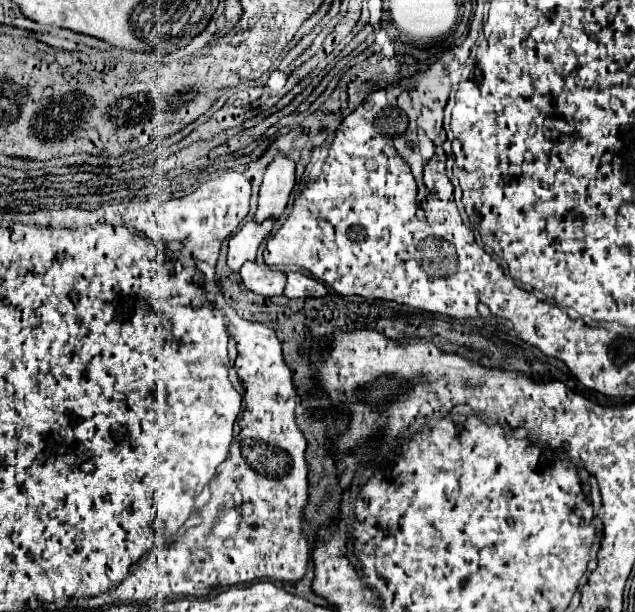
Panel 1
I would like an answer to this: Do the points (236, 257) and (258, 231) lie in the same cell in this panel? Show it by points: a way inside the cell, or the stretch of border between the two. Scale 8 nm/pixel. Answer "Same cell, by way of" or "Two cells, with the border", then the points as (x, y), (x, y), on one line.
Same cell, by way of (248, 242)

